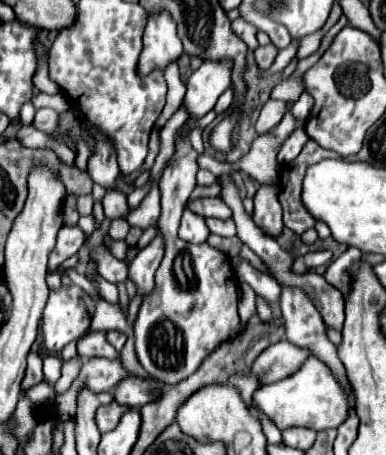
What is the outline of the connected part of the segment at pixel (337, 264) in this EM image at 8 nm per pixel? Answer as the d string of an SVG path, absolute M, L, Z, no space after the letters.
M348 247L340 257L336 257L336 259L328 265L328 269L326 269L326 273L324 273L326 281L330 281L330 285L338 287L344 295L346 295L348 289L350 289L350 269L352 269L352 263L354 263L354 259L358 259L360 255L362 255L362 253L360 253L356 247Z

